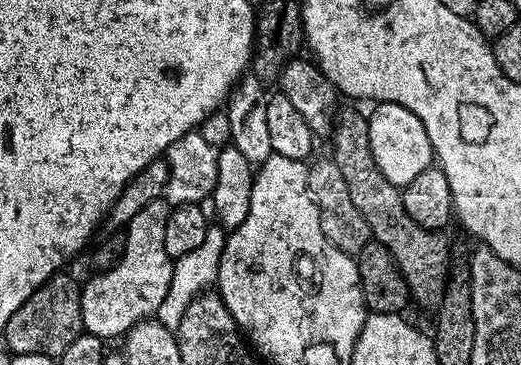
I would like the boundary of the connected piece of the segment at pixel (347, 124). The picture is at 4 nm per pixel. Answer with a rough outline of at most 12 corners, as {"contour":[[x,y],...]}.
{"contour":[[340,105],[329,157],[372,239],[412,299],[438,307],[448,235],[405,212],[373,148],[366,113]]}

